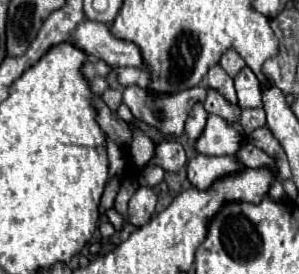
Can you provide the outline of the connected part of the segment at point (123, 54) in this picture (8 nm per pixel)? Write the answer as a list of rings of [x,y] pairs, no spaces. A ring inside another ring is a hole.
[[[84,20],[72,34],[78,48],[90,56],[98,56],[114,68],[144,68],[142,52],[134,42],[116,38],[102,22]]]

